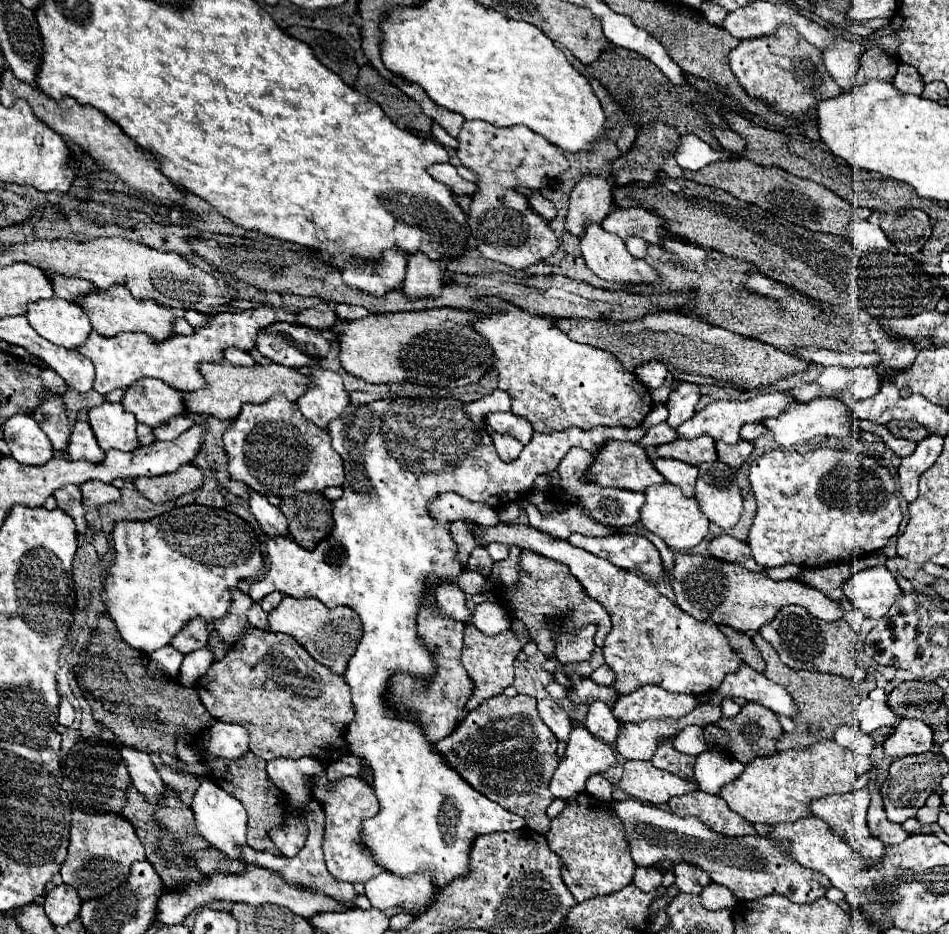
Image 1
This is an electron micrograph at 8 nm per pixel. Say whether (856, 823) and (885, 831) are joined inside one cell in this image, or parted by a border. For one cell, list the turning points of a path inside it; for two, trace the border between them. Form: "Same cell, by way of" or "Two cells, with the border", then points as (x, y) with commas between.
Two cells, with the border (866, 787), (870, 795), (870, 805), (866, 816), (870, 834), (879, 841), (882, 841), (886, 846)

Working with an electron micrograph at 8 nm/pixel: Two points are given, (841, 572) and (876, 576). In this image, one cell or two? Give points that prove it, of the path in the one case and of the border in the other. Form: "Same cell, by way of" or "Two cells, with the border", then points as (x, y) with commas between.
Two cells, with the border (846, 596), (842, 586), (851, 575), (866, 568), (885, 566)

